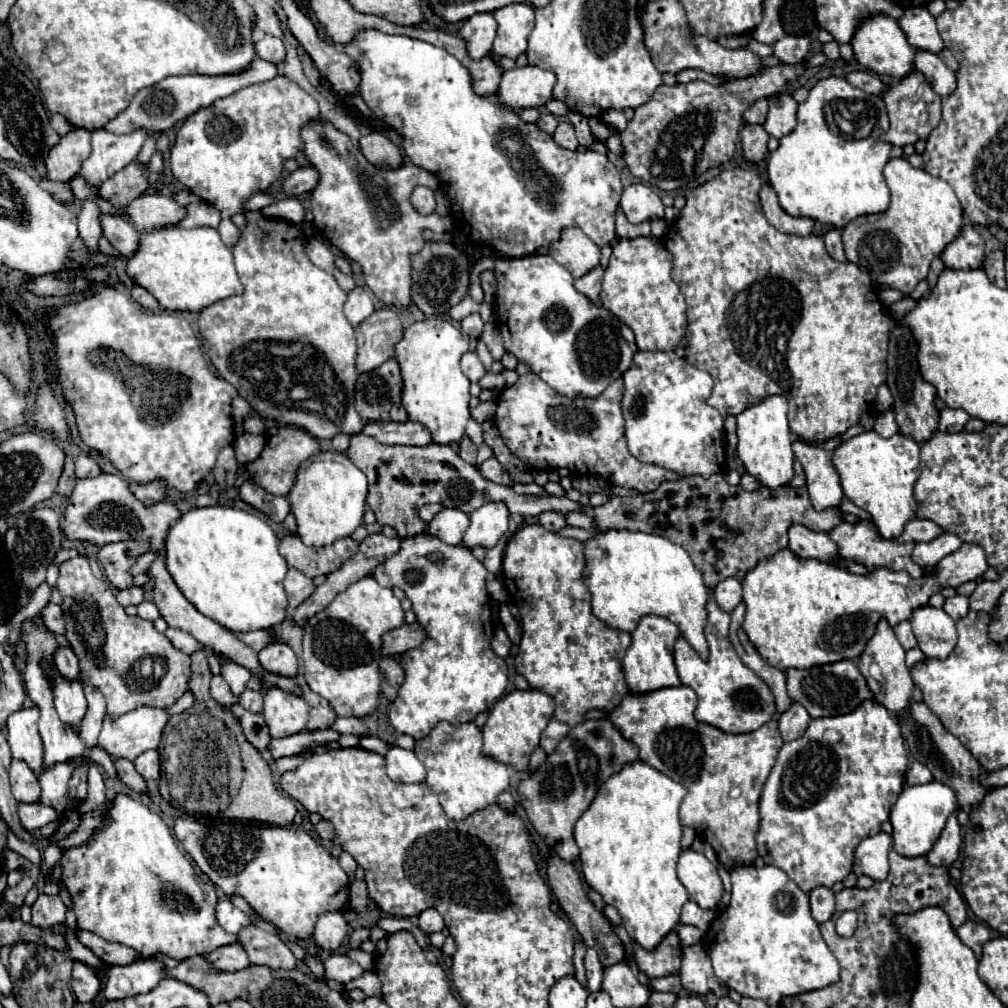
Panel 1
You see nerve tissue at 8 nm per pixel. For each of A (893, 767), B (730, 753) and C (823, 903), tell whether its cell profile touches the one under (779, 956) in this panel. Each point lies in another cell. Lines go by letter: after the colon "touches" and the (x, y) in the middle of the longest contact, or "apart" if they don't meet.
A: touches (788, 876)
B: touches (741, 866)
C: touches (810, 910)

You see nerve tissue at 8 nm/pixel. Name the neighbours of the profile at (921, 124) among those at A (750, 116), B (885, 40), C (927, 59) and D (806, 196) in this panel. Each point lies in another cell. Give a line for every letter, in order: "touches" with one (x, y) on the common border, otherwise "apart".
A: apart
B: touches (904, 77)
C: touches (928, 82)
D: touches (888, 120)

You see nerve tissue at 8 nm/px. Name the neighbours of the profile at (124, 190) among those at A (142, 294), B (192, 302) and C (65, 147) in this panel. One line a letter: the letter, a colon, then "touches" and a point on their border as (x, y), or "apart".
A: apart
B: apart
C: apart

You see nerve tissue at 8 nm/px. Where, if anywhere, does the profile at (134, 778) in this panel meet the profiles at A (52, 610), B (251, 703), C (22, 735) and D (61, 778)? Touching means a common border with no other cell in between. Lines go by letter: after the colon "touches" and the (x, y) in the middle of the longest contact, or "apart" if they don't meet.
A: apart
B: apart
C: apart
D: apart

